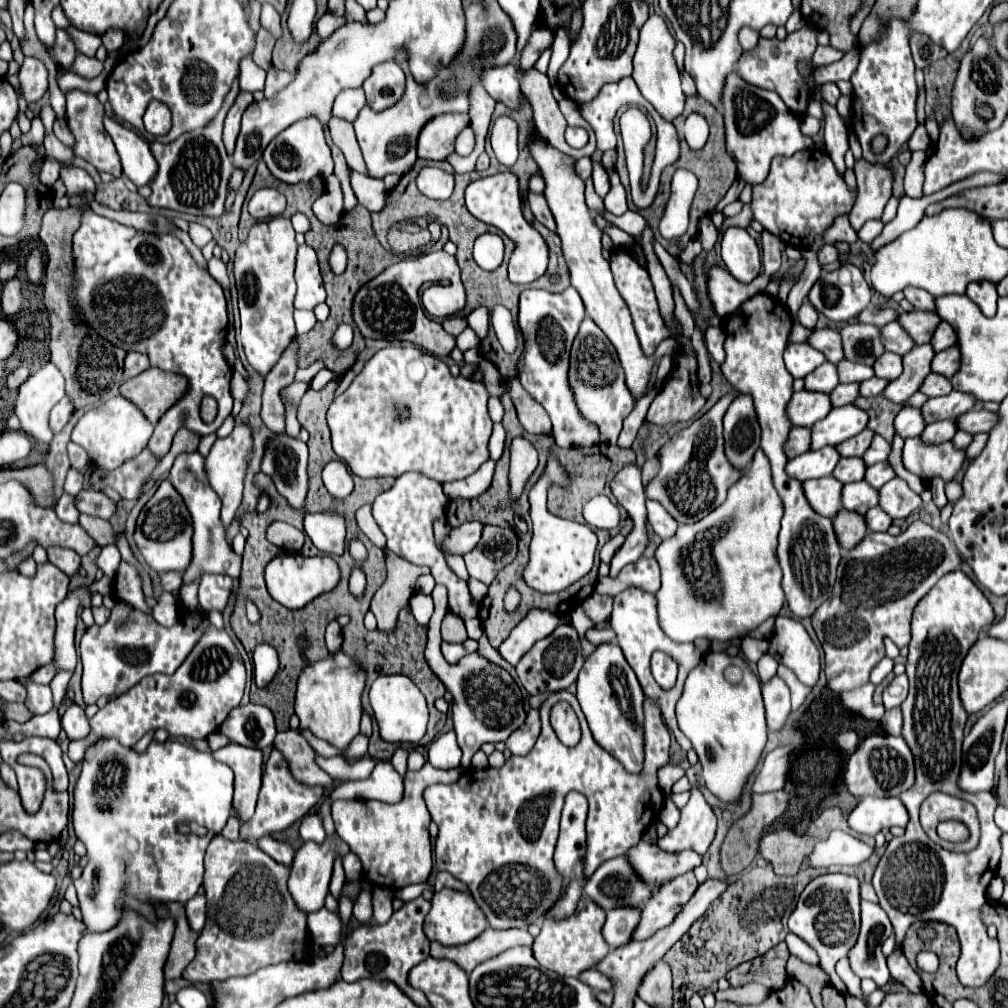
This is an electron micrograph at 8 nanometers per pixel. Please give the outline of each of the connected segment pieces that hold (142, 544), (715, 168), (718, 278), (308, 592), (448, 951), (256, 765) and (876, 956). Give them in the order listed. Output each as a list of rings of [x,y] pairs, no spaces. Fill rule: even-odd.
[[[165,479],[155,495],[147,501],[141,511],[141,519],[135,529],[135,543],[145,561],[155,571],[185,571],[193,559],[193,521],[183,497],[177,493],[173,483]]]
[[[691,95],[691,97],[687,97],[687,105],[685,105],[685,111],[683,111],[683,115],[681,117],[677,117],[675,121],[673,121],[673,125],[675,125],[675,129],[677,129],[677,133],[679,133],[679,141],[681,141],[681,155],[679,155],[679,159],[673,163],[673,165],[669,165],[665,171],[675,171],[675,169],[679,169],[679,167],[685,167],[685,169],[689,169],[689,171],[693,171],[695,175],[697,175],[697,179],[699,179],[699,189],[697,189],[697,195],[695,195],[695,201],[693,201],[693,209],[691,209],[691,225],[689,225],[689,231],[687,231],[687,235],[683,237],[683,243],[685,241],[689,241],[689,239],[693,239],[693,237],[697,237],[697,231],[699,231],[699,219],[703,217],[703,215],[707,215],[719,201],[721,201],[721,197],[727,193],[727,189],[735,183],[735,179],[737,179],[737,167],[735,167],[735,161],[733,161],[733,157],[725,151],[725,135],[723,135],[723,115],[709,103],[709,101],[705,101],[701,95]],[[693,111],[697,111],[697,113],[701,113],[705,119],[707,119],[707,123],[709,123],[709,127],[711,127],[711,135],[709,135],[709,141],[707,141],[707,145],[701,149],[701,151],[693,151],[693,149],[689,149],[687,147],[687,143],[685,143],[685,139],[683,139],[683,121],[687,119],[687,115],[689,113],[693,113]]]
[[[713,267],[709,271],[709,297],[715,305],[717,315],[727,317],[733,311],[737,311],[743,301],[761,293],[767,287],[767,283],[769,283],[769,277],[765,273],[759,275],[753,283],[743,285],[743,283],[737,283],[723,267]]]
[[[281,553],[265,569],[265,581],[267,581],[269,595],[287,609],[305,607],[317,595],[329,593],[329,589],[335,587],[333,575],[341,575],[341,571],[339,571],[339,565],[327,555],[325,557],[305,557],[301,553]]]
[[[485,929],[483,935],[473,939],[473,943],[465,943],[465,947],[445,947],[441,943],[431,943],[431,955],[439,959],[449,959],[457,963],[465,973],[471,973],[479,963],[497,957],[499,953],[519,947],[533,945],[533,937],[525,929]]]
[[[225,745],[213,751],[213,757],[227,763],[235,773],[235,795],[233,805],[239,809],[241,817],[249,819],[255,812],[255,803],[261,789],[263,775],[263,753],[259,749]]]
[[[861,901],[861,926],[859,939],[853,949],[847,953],[849,965],[859,979],[873,979],[879,987],[887,985],[889,969],[885,963],[885,955],[881,951],[883,941],[893,933],[891,921],[887,913],[869,901]]]

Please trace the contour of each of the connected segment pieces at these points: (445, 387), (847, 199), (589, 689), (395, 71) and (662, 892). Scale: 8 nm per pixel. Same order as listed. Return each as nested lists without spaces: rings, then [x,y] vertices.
[[[385,347],[381,351],[377,351],[363,367],[363,371],[353,379],[353,383],[349,385],[349,389],[335,397],[335,403],[329,407],[327,411],[327,423],[331,429],[331,439],[333,439],[333,451],[337,453],[337,457],[341,461],[347,463],[347,467],[363,477],[363,479],[371,479],[371,477],[401,477],[407,471],[417,471],[427,475],[429,479],[435,479],[439,483],[447,483],[447,481],[457,481],[457,479],[465,479],[469,475],[473,475],[485,461],[489,461],[489,437],[491,437],[491,429],[493,429],[493,421],[489,419],[487,413],[487,399],[489,399],[489,391],[483,383],[475,383],[463,375],[453,377],[449,373],[449,367],[445,361],[423,353],[419,347]]]
[[[811,147],[793,157],[777,157],[767,179],[753,185],[753,217],[785,245],[805,251],[823,235],[837,217],[849,215],[857,201],[857,191],[849,189],[843,175],[833,165],[827,151]]]
[[[617,643],[599,645],[597,651],[583,665],[577,679],[577,699],[587,717],[593,739],[611,753],[627,773],[641,773],[645,759],[645,739],[643,739],[643,689],[637,681],[635,671],[625,661]]]
[[[393,61],[379,63],[377,67],[373,67],[371,77],[363,83],[363,89],[373,111],[381,111],[401,99],[405,91],[405,73]]]
[[[693,873],[663,883],[649,899],[649,903],[645,903],[645,911],[641,913],[641,921],[633,939],[647,939],[649,935],[655,935],[659,929],[673,923],[673,919],[681,913],[683,905],[687,905],[689,899],[695,895],[697,887],[699,881]]]

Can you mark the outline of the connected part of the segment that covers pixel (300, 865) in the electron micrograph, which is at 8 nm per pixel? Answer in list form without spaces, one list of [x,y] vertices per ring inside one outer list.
[[[325,839],[323,845],[315,845],[315,843],[307,841],[299,847],[299,851],[295,853],[295,859],[291,865],[291,877],[287,883],[289,893],[299,911],[315,913],[325,907],[325,897],[329,893],[329,881],[331,881],[331,871],[333,871],[333,859],[335,859],[335,855],[345,855],[349,852],[349,846],[345,845],[343,841],[329,841],[329,839]]]

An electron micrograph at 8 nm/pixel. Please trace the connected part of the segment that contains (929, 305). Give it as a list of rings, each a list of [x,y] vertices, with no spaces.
[[[905,287],[903,289],[905,293],[905,299],[915,307],[915,309],[921,309],[921,311],[935,311],[933,307],[933,295],[929,295],[927,291],[919,291],[917,287]]]

